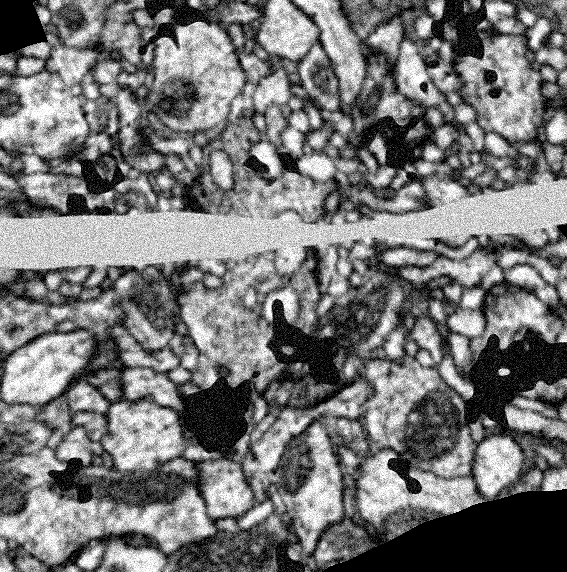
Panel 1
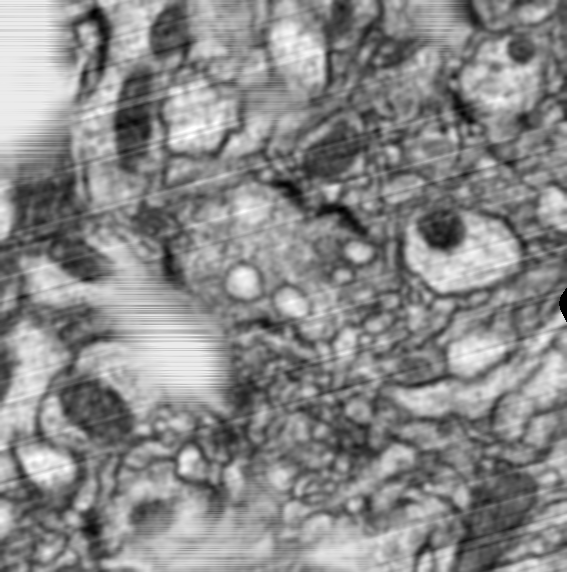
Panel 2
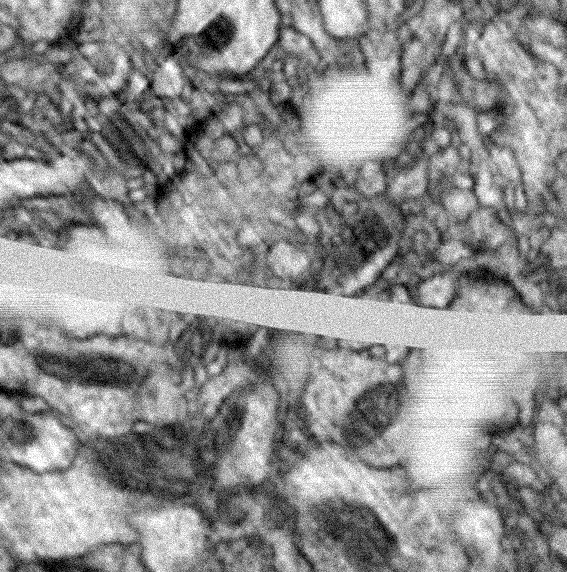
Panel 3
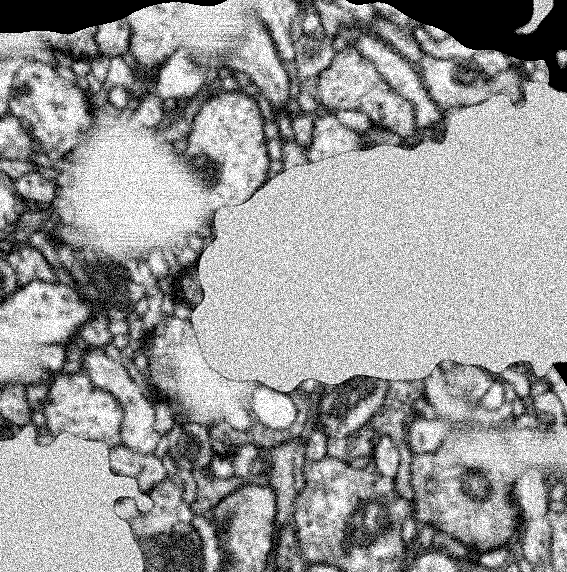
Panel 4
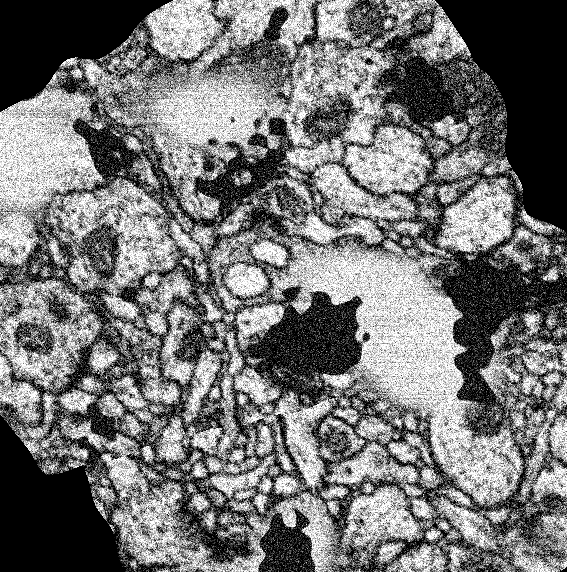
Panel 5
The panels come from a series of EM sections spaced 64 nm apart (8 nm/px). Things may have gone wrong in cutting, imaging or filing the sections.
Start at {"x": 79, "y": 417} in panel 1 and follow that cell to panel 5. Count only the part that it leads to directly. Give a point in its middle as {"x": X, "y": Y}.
{"x": 437, "y": 149}

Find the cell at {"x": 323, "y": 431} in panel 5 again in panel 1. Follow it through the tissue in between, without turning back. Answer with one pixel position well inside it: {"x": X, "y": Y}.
{"x": 318, "y": 77}

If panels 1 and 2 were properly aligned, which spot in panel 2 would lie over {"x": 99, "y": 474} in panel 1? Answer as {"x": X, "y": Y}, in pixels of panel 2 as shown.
{"x": 170, "y": 59}

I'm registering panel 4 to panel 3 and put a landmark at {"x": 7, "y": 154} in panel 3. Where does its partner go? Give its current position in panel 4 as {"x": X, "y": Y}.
{"x": 18, "y": 277}

